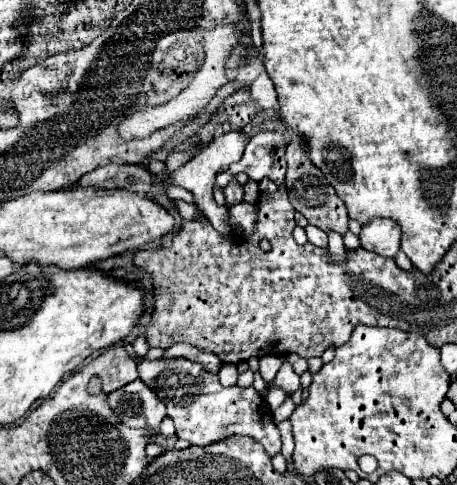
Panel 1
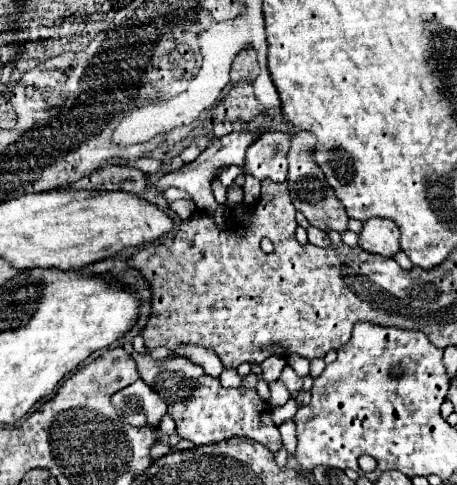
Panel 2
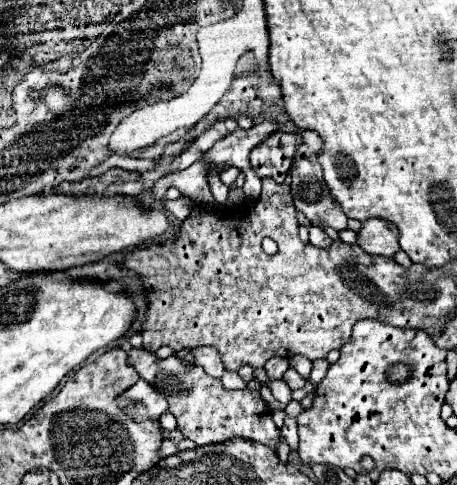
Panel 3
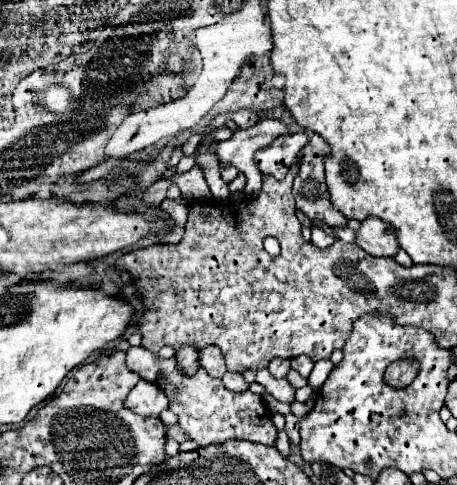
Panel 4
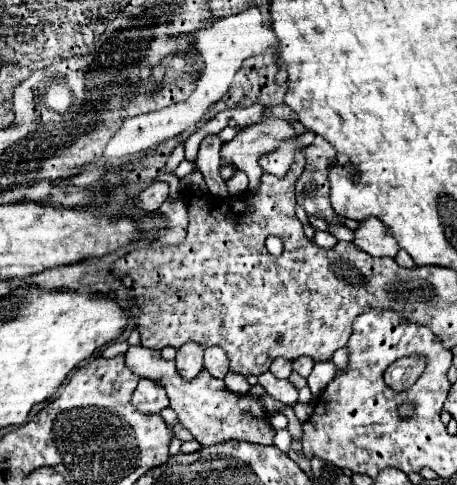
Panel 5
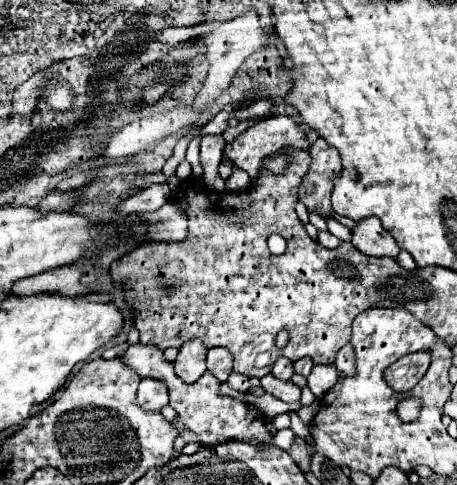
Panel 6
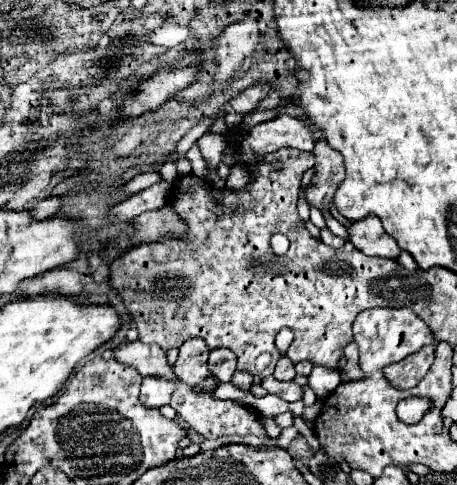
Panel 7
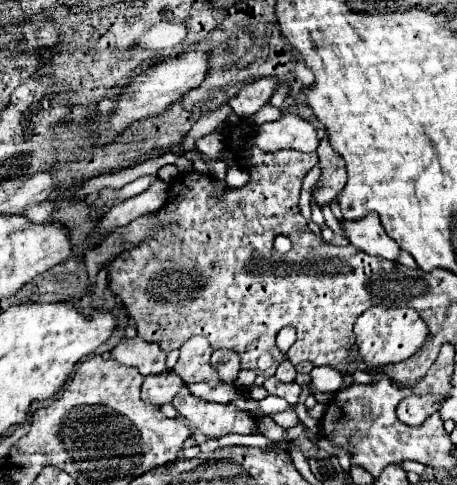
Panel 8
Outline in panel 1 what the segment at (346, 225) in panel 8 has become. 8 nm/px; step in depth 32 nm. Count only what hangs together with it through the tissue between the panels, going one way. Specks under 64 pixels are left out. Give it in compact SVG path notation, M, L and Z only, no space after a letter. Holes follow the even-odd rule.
M374 218L362 226L360 246L384 258L394 258L400 250L400 226L388 218Z

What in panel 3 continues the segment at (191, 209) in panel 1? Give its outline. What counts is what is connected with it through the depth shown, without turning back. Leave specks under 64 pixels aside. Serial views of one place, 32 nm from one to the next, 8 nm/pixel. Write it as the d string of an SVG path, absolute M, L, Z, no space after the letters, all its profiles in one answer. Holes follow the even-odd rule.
M178 198L178 200L164 200L164 208L170 210L180 222L184 222L184 218L188 218L190 208L192 208L192 200L188 198Z

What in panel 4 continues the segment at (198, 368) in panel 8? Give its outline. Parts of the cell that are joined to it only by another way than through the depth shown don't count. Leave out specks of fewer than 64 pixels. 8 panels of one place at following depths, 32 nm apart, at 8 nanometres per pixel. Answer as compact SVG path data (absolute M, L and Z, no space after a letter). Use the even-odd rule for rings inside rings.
M182 346L176 352L176 360L178 360L178 368L182 370L182 374L192 376L200 368L200 350L196 346Z

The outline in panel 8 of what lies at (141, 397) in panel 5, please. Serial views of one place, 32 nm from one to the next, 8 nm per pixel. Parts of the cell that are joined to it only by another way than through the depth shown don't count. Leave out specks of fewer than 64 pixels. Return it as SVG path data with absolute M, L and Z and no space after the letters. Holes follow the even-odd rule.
M172 370L158 376L146 376L142 384L142 400L162 406L166 402L172 402L176 392L184 386L184 380Z

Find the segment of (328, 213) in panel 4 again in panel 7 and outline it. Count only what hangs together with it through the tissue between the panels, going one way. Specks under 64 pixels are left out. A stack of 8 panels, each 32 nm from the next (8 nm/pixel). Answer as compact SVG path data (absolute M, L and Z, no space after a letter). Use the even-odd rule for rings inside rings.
M324 138L316 142L314 156L316 156L316 166L314 166L316 176L312 184L306 188L306 198L310 206L324 210L330 208L336 188L344 180L344 160L336 150L332 150L326 144Z

